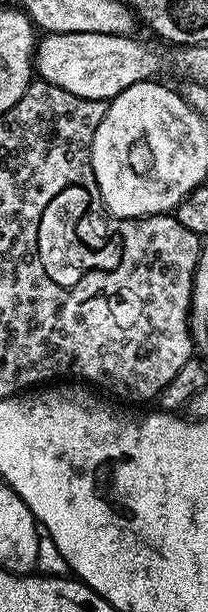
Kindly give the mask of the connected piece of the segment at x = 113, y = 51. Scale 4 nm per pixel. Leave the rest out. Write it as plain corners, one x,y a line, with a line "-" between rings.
47,33
37,42
34,68
41,80
64,87
64,91
72,91
80,99
109,102
128,87
157,78
162,69
161,55
136,38
103,33

